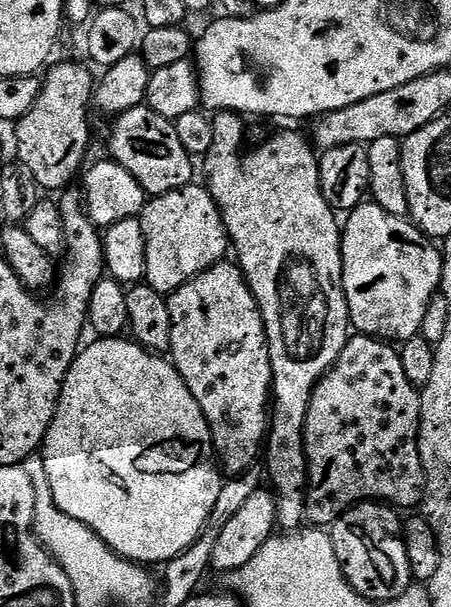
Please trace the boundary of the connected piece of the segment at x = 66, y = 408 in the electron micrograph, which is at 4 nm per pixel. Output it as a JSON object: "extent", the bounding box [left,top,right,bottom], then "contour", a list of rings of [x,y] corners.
{"extent":[43,336,223,564],"contour":[[[125,336],[97,338],[89,347],[87,346],[78,353],[67,372],[61,395],[57,401],[57,411],[53,417],[53,423],[43,443],[45,471],[47,480],[51,484],[51,496],[63,513],[79,520],[83,525],[89,526],[122,558],[138,564],[167,563],[187,548],[191,548],[191,544],[195,544],[198,536],[208,526],[215,502],[219,500],[223,474],[215,457],[211,428],[203,416],[203,408],[199,408],[195,396],[191,396],[191,388],[187,388],[183,376],[179,376],[179,372],[168,357],[155,354],[152,350],[144,350],[138,342]]]}

